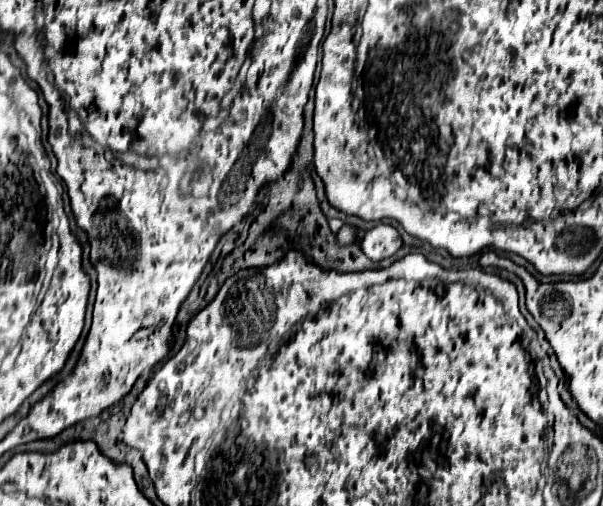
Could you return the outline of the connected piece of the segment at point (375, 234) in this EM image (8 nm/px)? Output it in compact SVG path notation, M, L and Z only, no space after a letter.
M386 223L376 225L374 229L370 229L364 239L362 239L362 251L366 253L366 257L370 257L372 261L382 261L392 257L398 249L402 247L402 237L400 233Z

